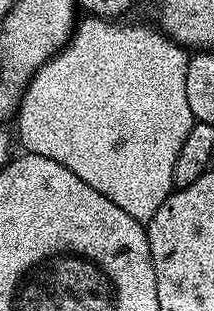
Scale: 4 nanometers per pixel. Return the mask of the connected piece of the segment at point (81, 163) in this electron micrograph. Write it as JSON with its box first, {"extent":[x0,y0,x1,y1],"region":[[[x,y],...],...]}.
{"extent":[17,17,197,221],"region":[[[87,17],[81,25],[76,26],[70,43],[54,55],[27,83],[19,102],[17,112],[17,124],[19,123],[19,135],[17,131],[17,143],[24,152],[29,155],[40,155],[57,161],[57,165],[65,165],[69,173],[77,173],[85,185],[93,185],[101,197],[109,197],[113,205],[125,209],[129,217],[140,221],[146,221],[161,209],[163,202],[167,200],[175,187],[173,181],[173,165],[177,162],[177,153],[181,153],[181,145],[185,145],[185,137],[189,137],[189,129],[197,122],[195,115],[189,109],[189,93],[187,92],[187,61],[188,52],[179,44],[164,35],[158,26],[142,27],[139,23],[127,23],[122,27],[122,22],[108,21],[98,17]]]}

